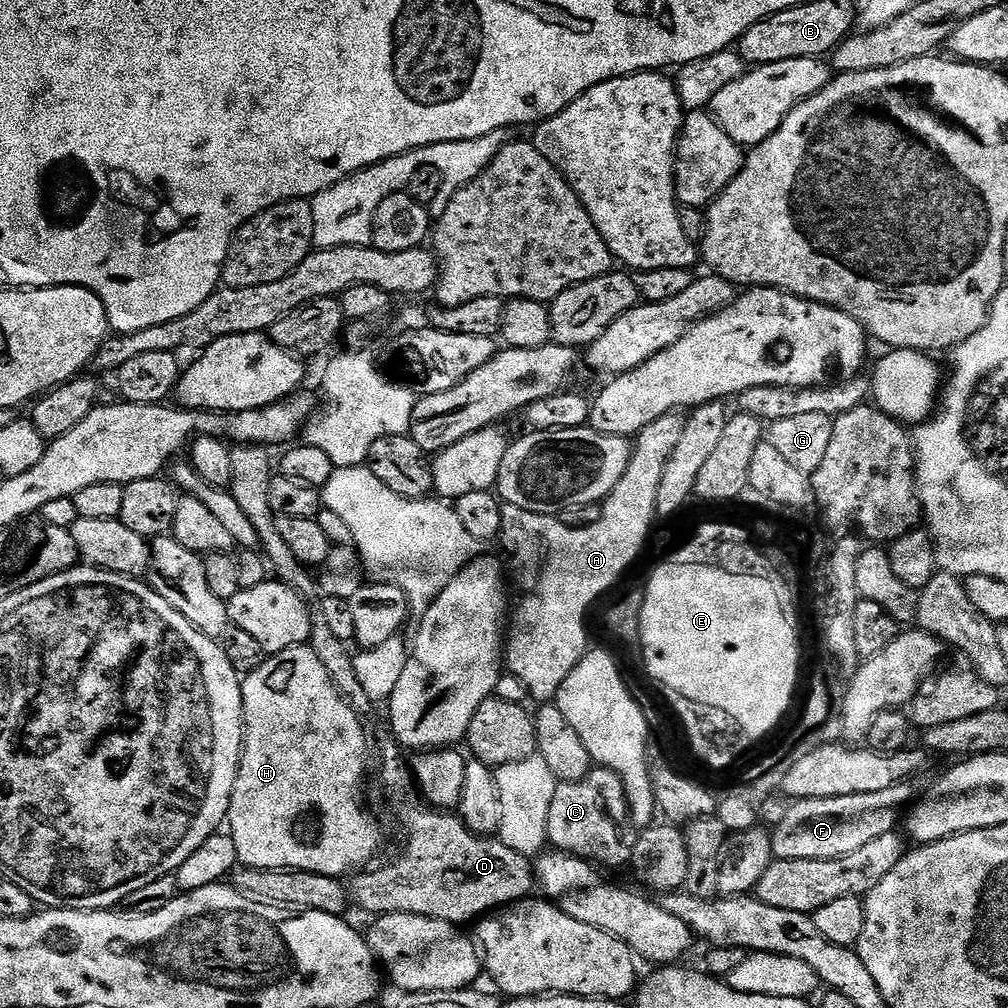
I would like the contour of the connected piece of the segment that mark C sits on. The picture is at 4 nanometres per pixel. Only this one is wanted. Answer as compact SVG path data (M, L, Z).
M596 766L581 780L557 783L546 814L547 843L557 852L567 852L589 862L605 860L612 864L615 860L627 861L630 844L624 841L624 828L608 813L608 808L624 810L627 807L623 782L614 770Z

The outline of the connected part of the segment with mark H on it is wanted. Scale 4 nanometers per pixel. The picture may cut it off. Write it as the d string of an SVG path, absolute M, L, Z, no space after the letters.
M310 646L271 653L262 666L243 677L242 687L244 751L240 753L240 769L226 821L239 863L245 868L282 868L337 878L343 877L343 872L363 869L379 850L384 832L364 809L368 736L356 717L357 709L340 695Z

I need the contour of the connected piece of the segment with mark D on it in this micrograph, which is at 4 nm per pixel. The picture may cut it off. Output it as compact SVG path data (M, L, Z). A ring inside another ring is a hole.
M395 742L385 746L380 784L390 795L408 800L400 808L400 820L408 824L408 841L397 860L373 872L364 870L351 877L351 903L371 914L409 912L464 926L467 920L479 921L525 899L531 893L528 891L534 888L533 861L510 850L510 846L498 838L470 832L460 817L451 811L431 806L416 808L412 801L418 796L416 782L409 761L404 761L400 752L401 745Z

